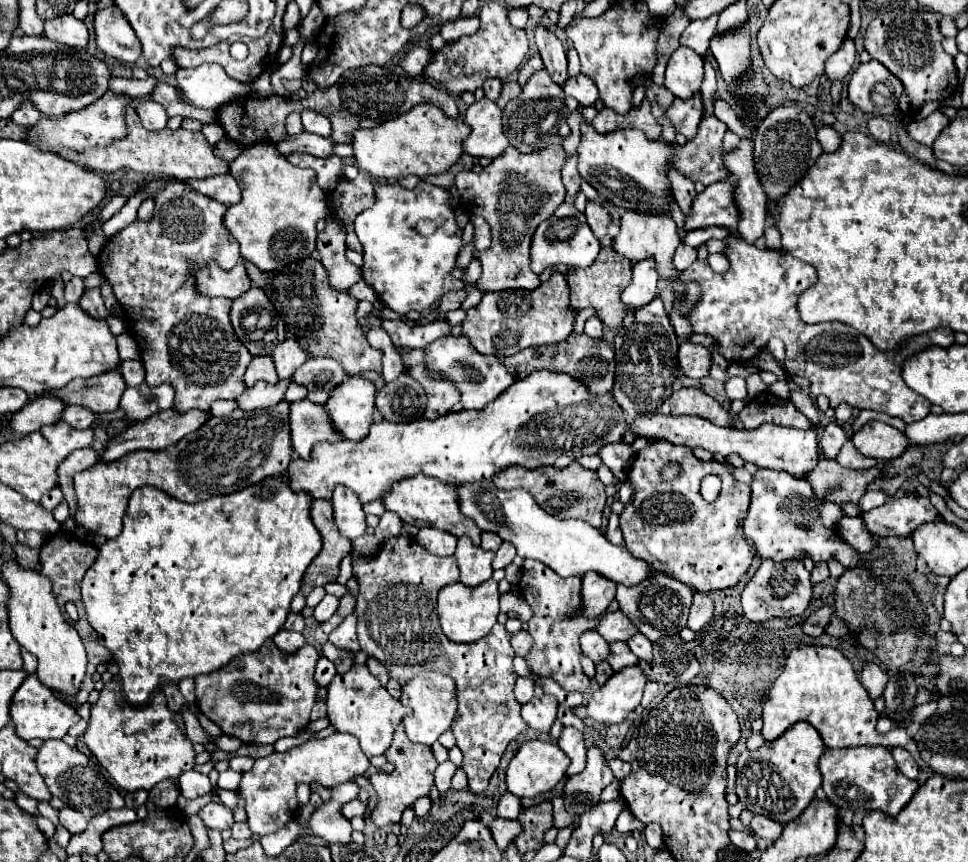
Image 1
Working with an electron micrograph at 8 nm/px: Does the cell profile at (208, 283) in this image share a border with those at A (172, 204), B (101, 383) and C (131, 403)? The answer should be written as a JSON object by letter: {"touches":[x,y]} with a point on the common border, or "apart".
{"A":{"touches":[222,268]},"B":"apart","C":"apart"}

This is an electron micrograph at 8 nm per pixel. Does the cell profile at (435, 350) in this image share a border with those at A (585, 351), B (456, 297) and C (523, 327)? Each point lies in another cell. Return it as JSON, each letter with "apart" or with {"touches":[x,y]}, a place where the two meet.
{"A":{"touches":[508,370]},"B":"apart","C":{"touches":[477,350]}}

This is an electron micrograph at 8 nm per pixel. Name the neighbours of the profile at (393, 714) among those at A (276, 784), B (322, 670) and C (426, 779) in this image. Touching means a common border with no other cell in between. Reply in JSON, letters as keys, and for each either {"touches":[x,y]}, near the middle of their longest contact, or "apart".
{"A":{"touches":[358,742]},"B":{"touches":[331,680]},"C":{"touches":[392,738]}}

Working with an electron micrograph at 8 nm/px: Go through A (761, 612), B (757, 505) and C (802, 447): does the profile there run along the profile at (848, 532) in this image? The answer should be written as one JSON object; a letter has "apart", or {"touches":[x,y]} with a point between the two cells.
{"A":"apart","B":{"touches":[843,537]},"C":"apart"}

